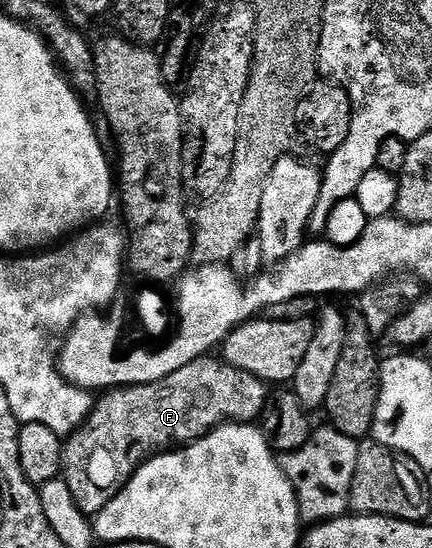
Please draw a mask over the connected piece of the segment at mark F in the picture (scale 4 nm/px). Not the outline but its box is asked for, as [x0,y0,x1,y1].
[62,355,268,515]

